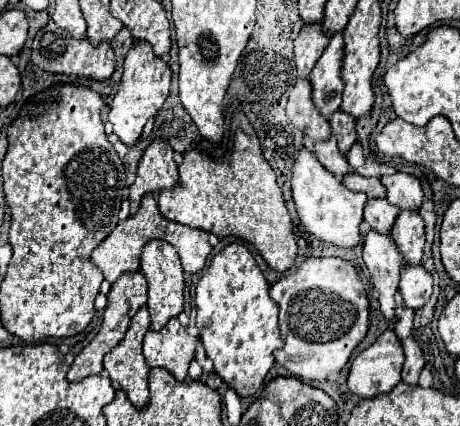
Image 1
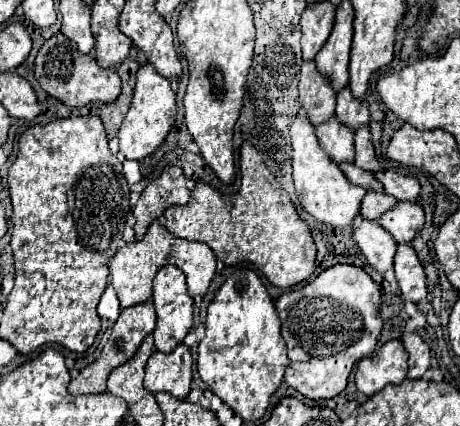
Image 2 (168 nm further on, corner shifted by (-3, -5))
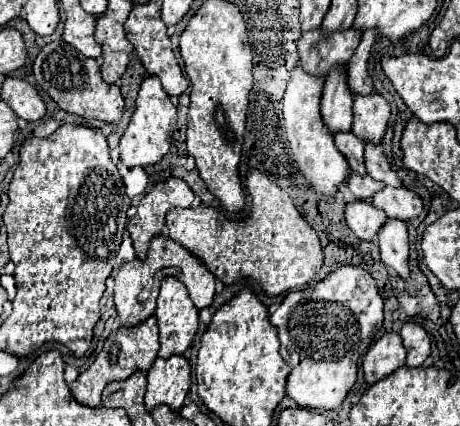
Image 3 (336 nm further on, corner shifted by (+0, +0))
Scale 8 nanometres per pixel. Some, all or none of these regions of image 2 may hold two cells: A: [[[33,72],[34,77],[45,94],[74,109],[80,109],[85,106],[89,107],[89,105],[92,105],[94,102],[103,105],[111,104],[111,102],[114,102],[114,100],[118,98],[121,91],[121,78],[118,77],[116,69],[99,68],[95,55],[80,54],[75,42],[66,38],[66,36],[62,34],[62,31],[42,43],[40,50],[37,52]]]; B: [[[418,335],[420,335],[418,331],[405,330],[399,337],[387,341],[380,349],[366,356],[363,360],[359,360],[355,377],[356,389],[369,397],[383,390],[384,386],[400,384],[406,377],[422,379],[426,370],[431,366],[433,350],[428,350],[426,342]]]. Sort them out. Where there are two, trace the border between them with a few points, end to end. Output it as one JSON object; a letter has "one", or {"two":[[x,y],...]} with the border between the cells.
{"A":"one","B":{"two":[[399,337],[408,355],[407,376]]}}

